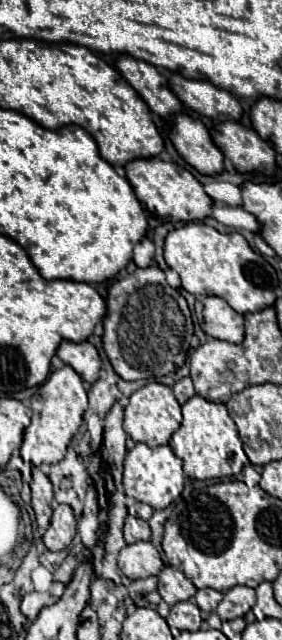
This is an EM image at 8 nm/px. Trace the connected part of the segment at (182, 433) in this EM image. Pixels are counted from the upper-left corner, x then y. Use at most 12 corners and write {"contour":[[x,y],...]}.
{"contour":[[192,396],[170,448],[198,480],[248,464],[224,404]]}

